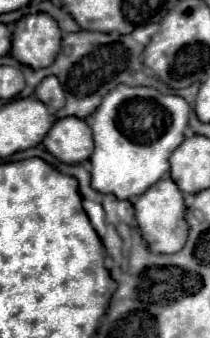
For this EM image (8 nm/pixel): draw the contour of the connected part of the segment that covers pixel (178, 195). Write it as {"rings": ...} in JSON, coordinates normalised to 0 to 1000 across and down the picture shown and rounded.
{"rings":[[[810,527],[752,533],[733,550],[714,550],[714,562],[695,562],[676,580],[657,580],[638,621],[648,621],[657,675],[667,675],[667,686],[724,746],[829,751],[829,746],[867,740],[886,698],[895,698],[895,663],[876,651],[886,609],[867,592],[867,568],[848,562],[848,550]]]}

